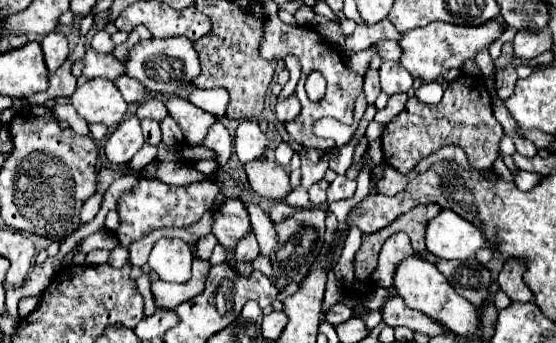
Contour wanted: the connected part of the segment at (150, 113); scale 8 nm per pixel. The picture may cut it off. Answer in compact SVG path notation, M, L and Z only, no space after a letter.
M146 99L144 103L138 105L138 109L134 111L134 115L138 119L146 119L148 117L148 119L160 121L160 119L164 119L168 115L168 111L166 111L166 107L164 107L162 101L158 101L158 99Z

